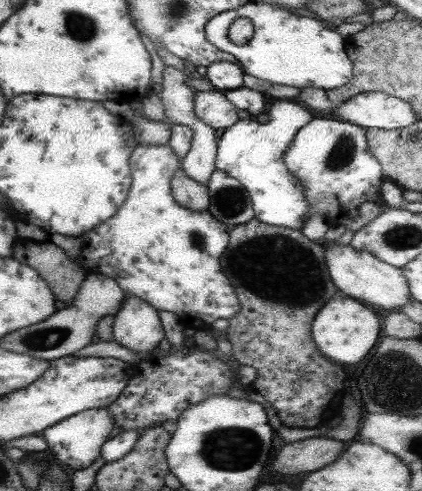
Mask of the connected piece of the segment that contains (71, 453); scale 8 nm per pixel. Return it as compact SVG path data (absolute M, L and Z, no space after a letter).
M92 408L50 425L42 431L42 439L46 441L52 453L48 457L54 457L58 463L68 465L75 472L87 468L98 459L102 445L108 440L108 435L113 429L114 422L106 408Z

